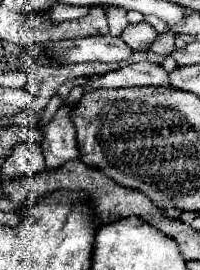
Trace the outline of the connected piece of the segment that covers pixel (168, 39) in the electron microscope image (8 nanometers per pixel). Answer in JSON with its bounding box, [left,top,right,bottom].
[152,31,176,55]

